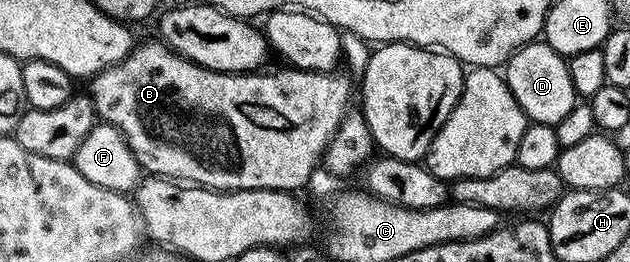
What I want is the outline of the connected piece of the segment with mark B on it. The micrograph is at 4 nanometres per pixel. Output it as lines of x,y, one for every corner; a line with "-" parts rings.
143,43
132,46
131,52
117,65
107,67
90,80
89,94
91,104
95,107
96,116
102,122
113,124
125,137
133,157
137,157
140,168
148,176
174,179
184,185
198,185
209,187
213,191
248,191
249,189
265,189
266,191
298,192
298,187
303,187
311,179
315,166
320,166
324,158
329,141
333,133
341,125
344,115
349,110
347,102
351,99
351,83
340,73
329,71
301,71
298,69
286,69
276,75
263,75
264,73
215,72
209,68
203,68
199,64
172,51
166,43

